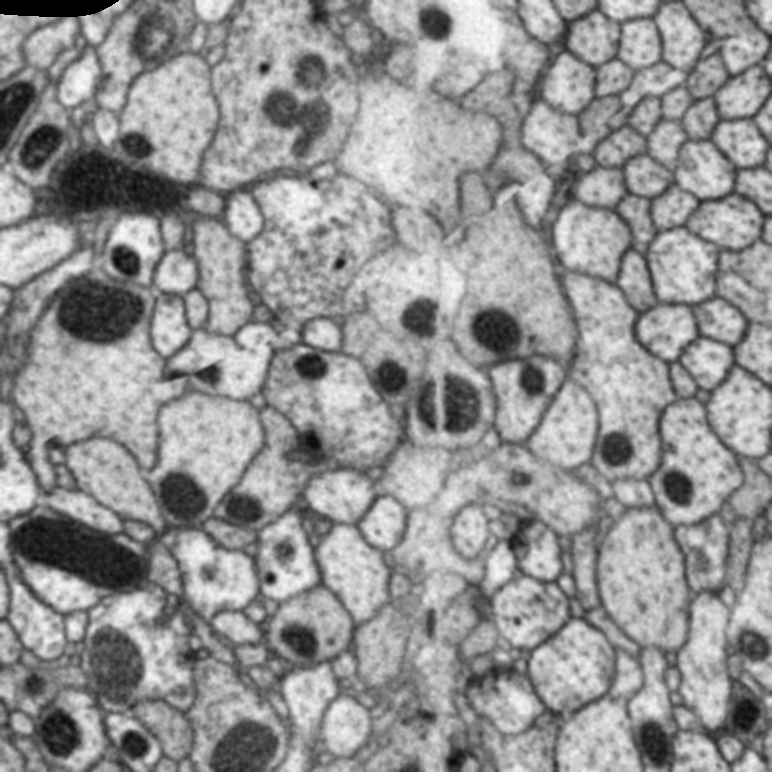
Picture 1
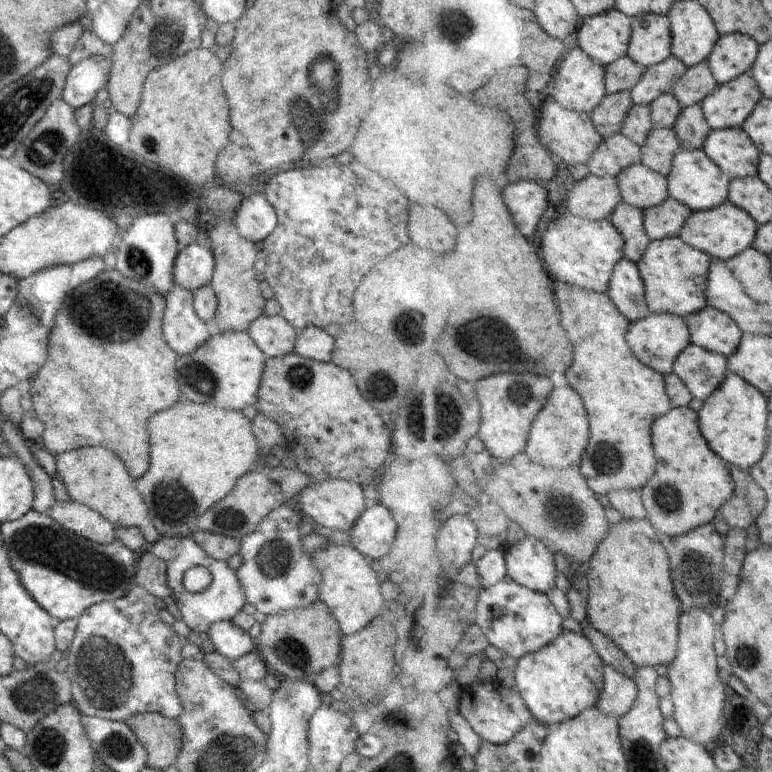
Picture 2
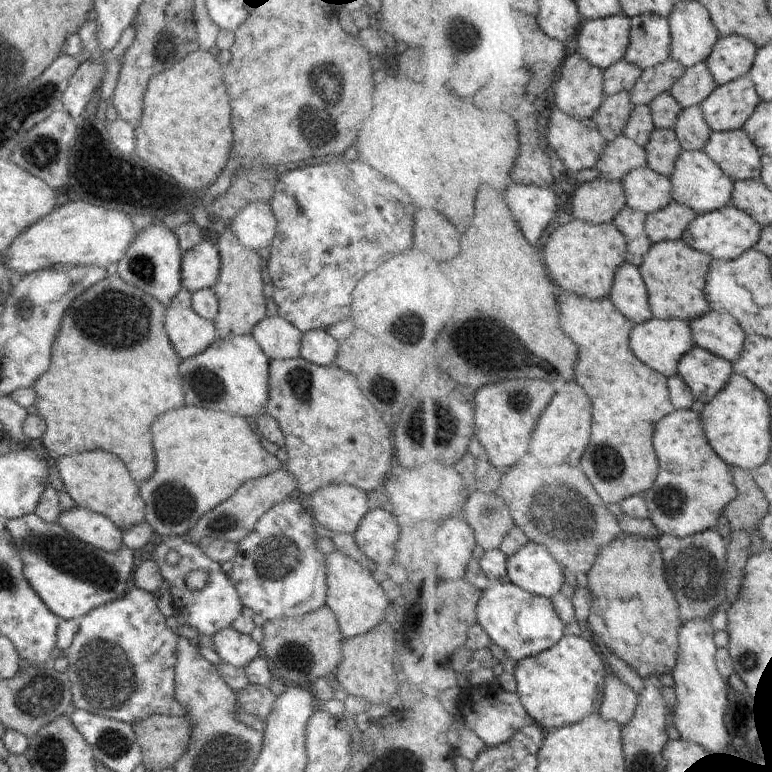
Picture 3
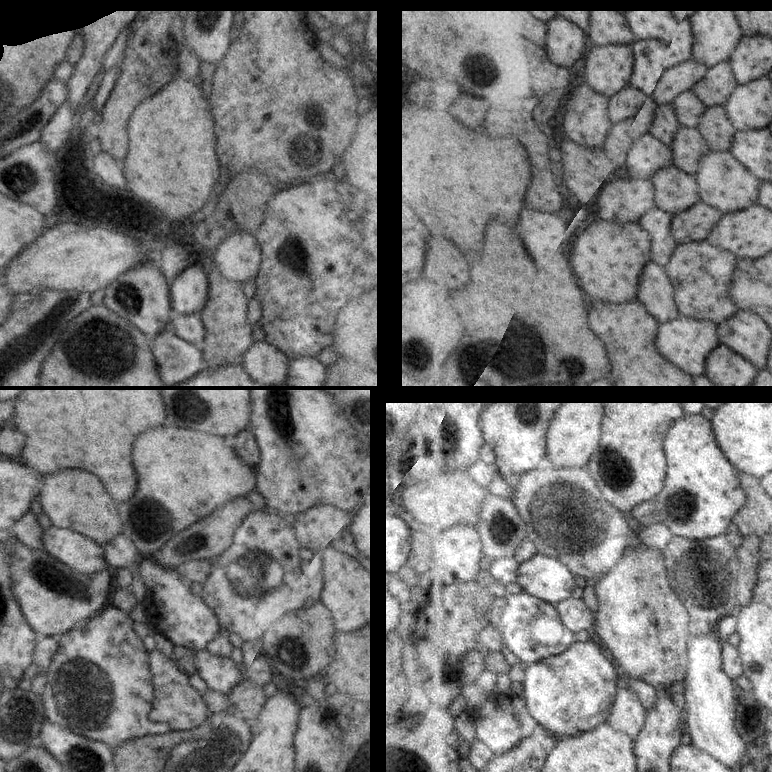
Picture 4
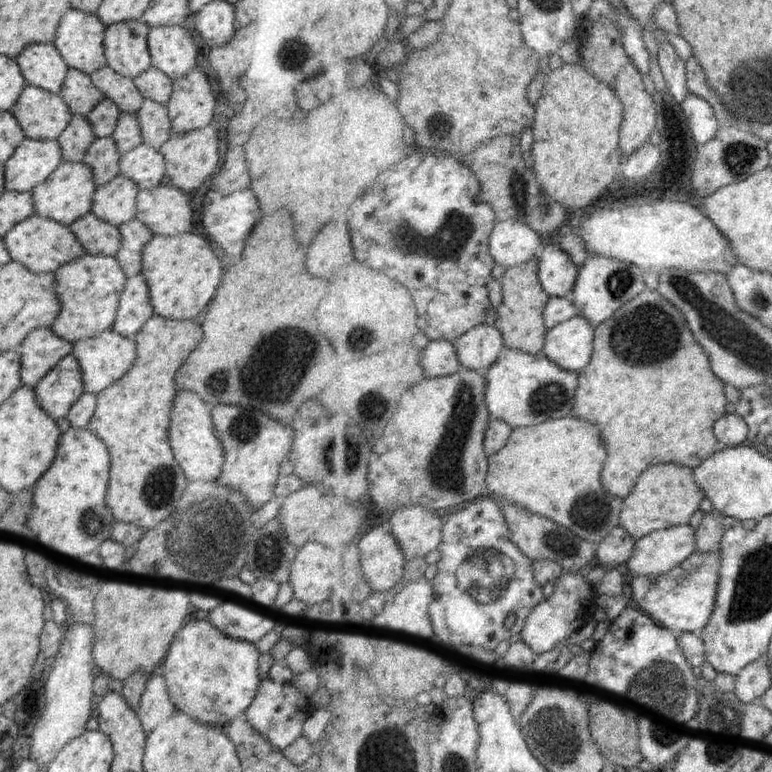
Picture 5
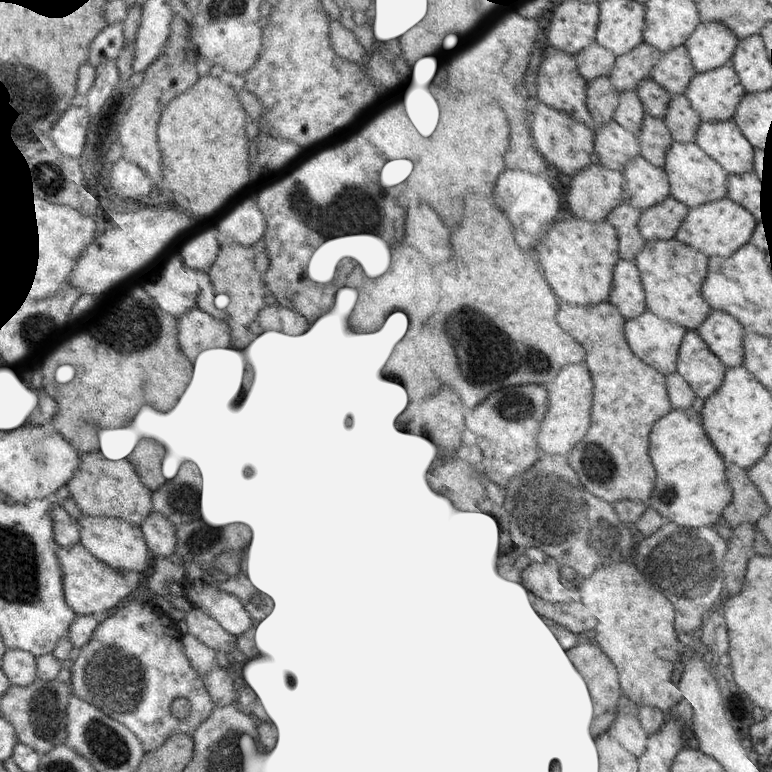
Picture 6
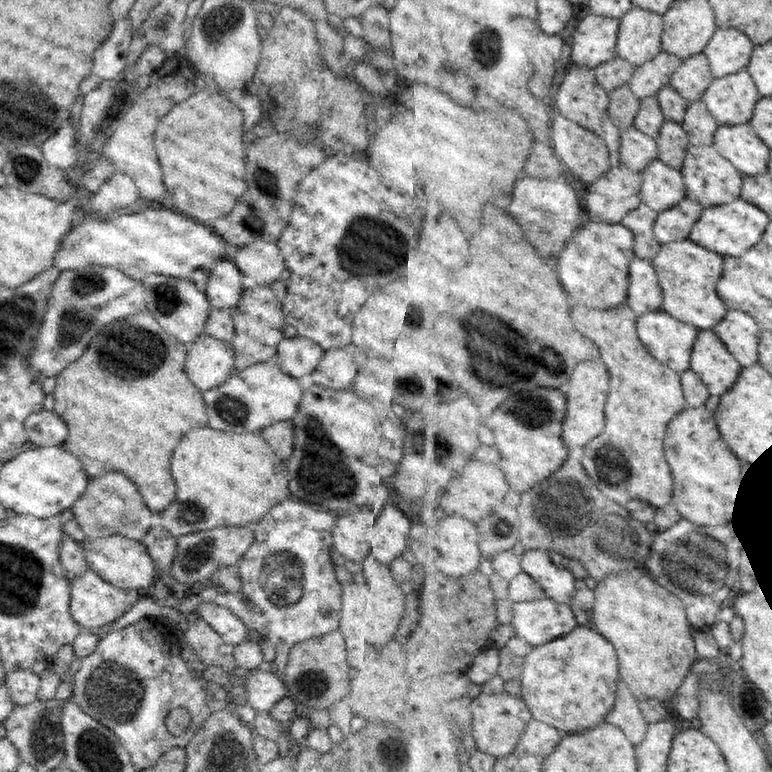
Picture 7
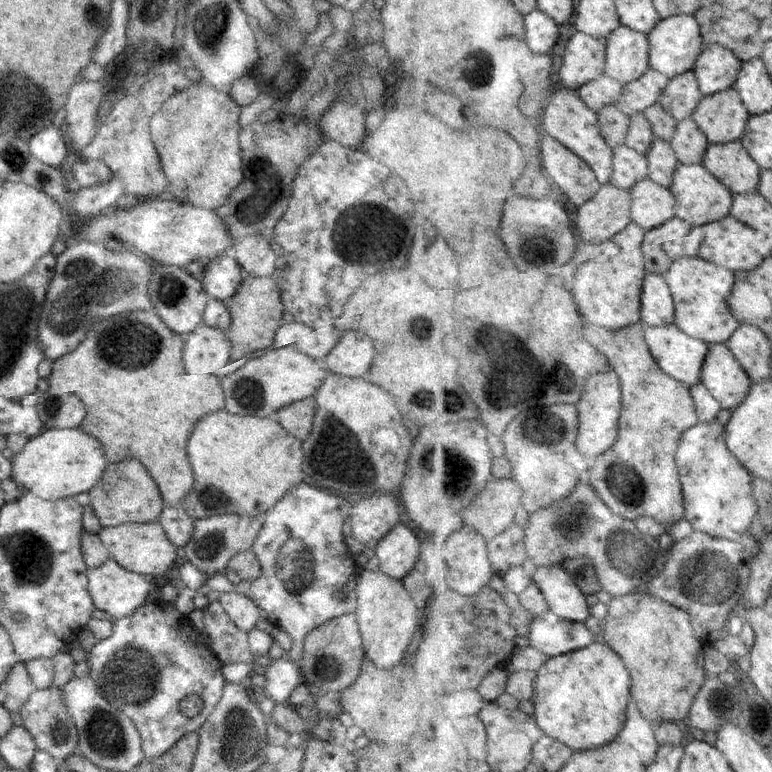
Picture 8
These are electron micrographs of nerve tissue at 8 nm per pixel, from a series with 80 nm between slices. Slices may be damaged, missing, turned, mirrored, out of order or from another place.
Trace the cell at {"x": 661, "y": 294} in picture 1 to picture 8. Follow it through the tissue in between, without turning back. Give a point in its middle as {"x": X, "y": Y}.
{"x": 702, "y": 289}

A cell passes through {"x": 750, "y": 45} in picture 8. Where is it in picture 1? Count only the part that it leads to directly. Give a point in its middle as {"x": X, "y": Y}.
{"x": 729, "y": 17}

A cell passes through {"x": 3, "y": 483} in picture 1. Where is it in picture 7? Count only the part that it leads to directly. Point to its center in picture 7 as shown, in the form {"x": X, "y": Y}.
{"x": 43, "y": 482}

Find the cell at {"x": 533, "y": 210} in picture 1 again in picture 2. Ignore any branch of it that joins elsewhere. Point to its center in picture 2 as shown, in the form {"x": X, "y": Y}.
{"x": 529, "y": 201}

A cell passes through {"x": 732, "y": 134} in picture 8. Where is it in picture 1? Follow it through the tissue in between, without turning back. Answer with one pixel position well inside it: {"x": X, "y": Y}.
{"x": 745, "y": 96}

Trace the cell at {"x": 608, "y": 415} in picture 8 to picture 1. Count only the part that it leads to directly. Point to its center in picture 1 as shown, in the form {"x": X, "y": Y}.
{"x": 568, "y": 440}

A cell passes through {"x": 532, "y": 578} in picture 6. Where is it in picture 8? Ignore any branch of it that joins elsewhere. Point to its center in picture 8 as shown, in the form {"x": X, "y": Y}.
{"x": 565, "y": 597}

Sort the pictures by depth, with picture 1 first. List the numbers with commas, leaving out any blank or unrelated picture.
1, 2, 3, 4, 5, 6, 7, 8

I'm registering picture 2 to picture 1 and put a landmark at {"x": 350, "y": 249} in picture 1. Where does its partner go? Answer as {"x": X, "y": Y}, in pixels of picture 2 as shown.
{"x": 361, "y": 243}

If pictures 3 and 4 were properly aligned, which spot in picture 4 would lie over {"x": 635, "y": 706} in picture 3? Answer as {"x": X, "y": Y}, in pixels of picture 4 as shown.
{"x": 643, "y": 709}

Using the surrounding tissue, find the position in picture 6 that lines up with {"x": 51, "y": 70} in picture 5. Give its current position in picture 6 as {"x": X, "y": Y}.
{"x": 703, "y": 47}

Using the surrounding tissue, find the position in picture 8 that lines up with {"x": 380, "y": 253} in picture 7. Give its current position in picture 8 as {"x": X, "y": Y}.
{"x": 371, "y": 241}

